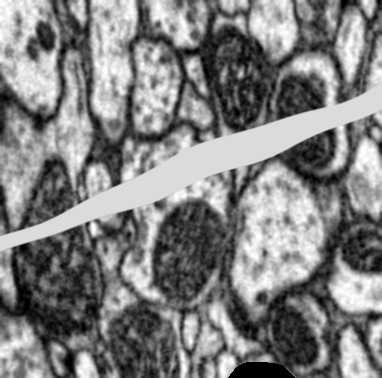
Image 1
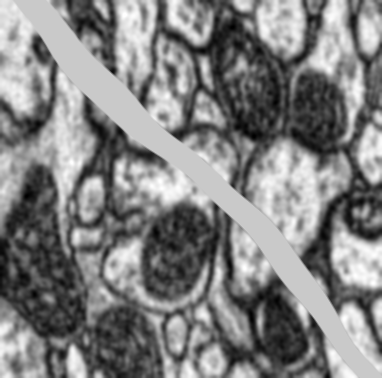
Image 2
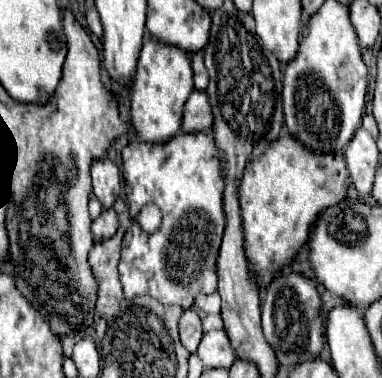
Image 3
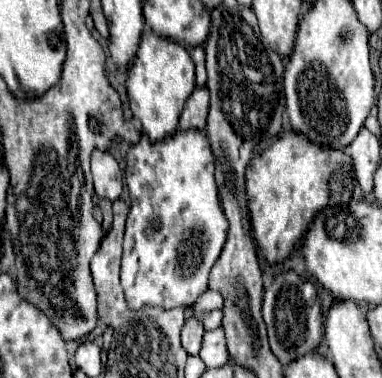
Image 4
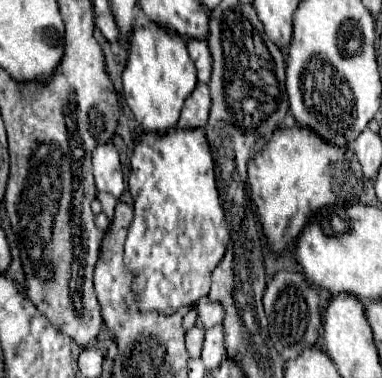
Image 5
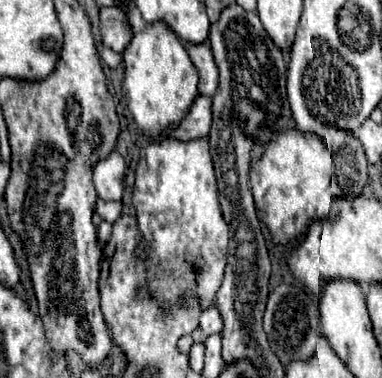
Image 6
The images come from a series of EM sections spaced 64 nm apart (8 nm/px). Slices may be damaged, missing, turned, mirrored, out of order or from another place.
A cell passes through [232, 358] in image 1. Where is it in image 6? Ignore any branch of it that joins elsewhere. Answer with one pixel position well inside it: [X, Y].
[213, 367]

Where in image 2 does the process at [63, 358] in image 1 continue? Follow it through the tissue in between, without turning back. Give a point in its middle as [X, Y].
[57, 365]

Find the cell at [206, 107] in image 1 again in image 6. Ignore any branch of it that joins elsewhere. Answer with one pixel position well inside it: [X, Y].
[195, 126]

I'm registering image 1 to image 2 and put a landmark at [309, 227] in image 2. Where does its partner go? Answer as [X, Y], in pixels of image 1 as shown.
[305, 254]

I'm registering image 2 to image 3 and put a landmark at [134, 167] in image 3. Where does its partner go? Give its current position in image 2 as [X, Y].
[124, 176]

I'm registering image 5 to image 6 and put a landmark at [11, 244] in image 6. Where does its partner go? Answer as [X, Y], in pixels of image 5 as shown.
[11, 233]

